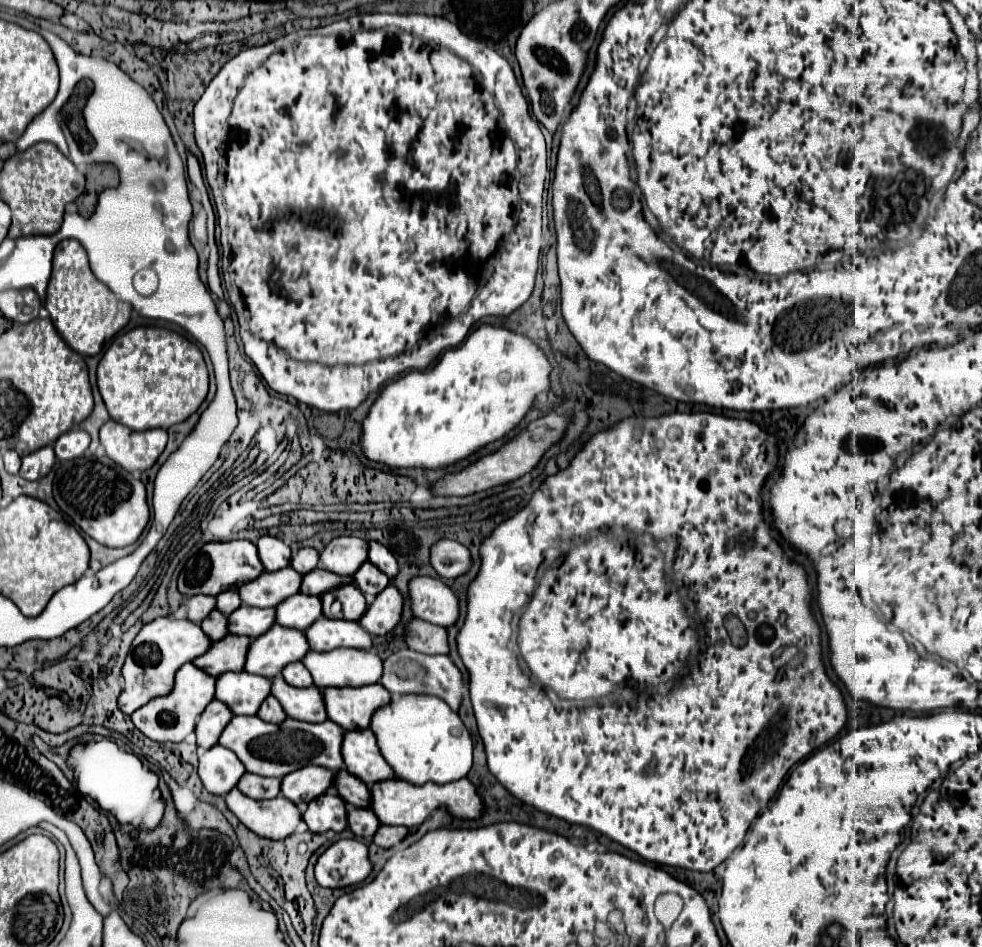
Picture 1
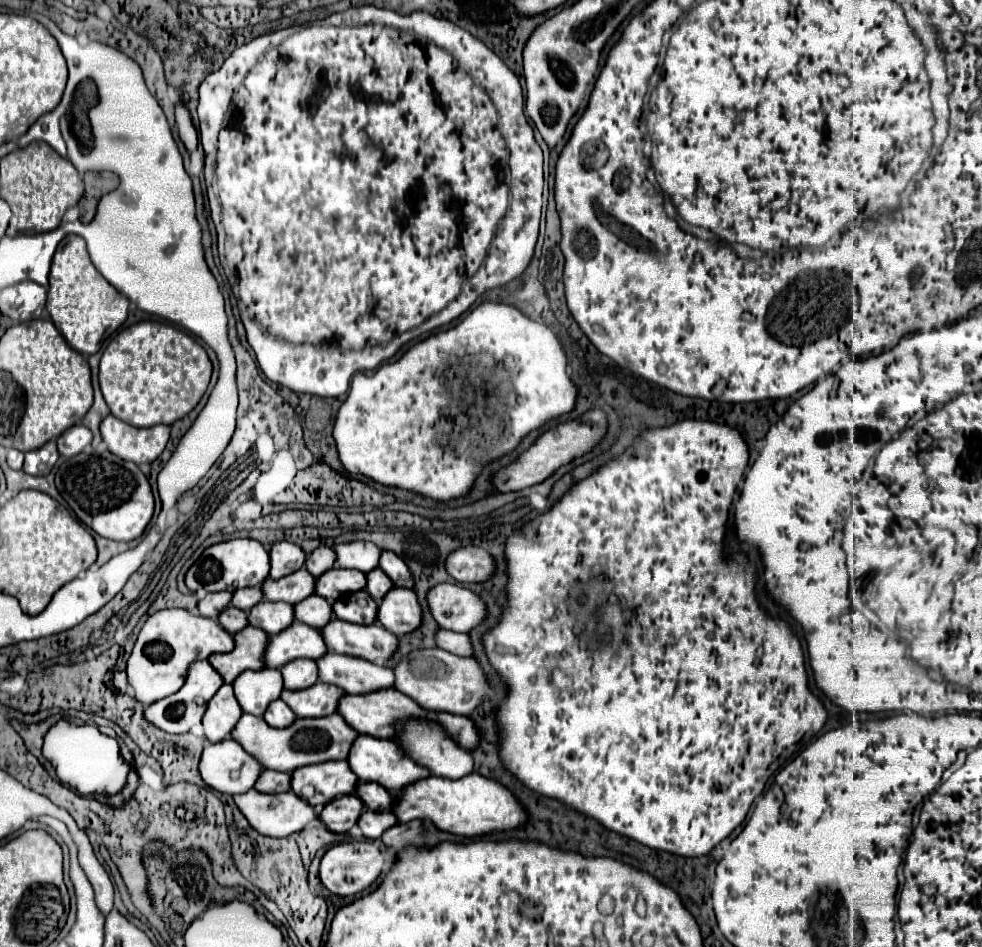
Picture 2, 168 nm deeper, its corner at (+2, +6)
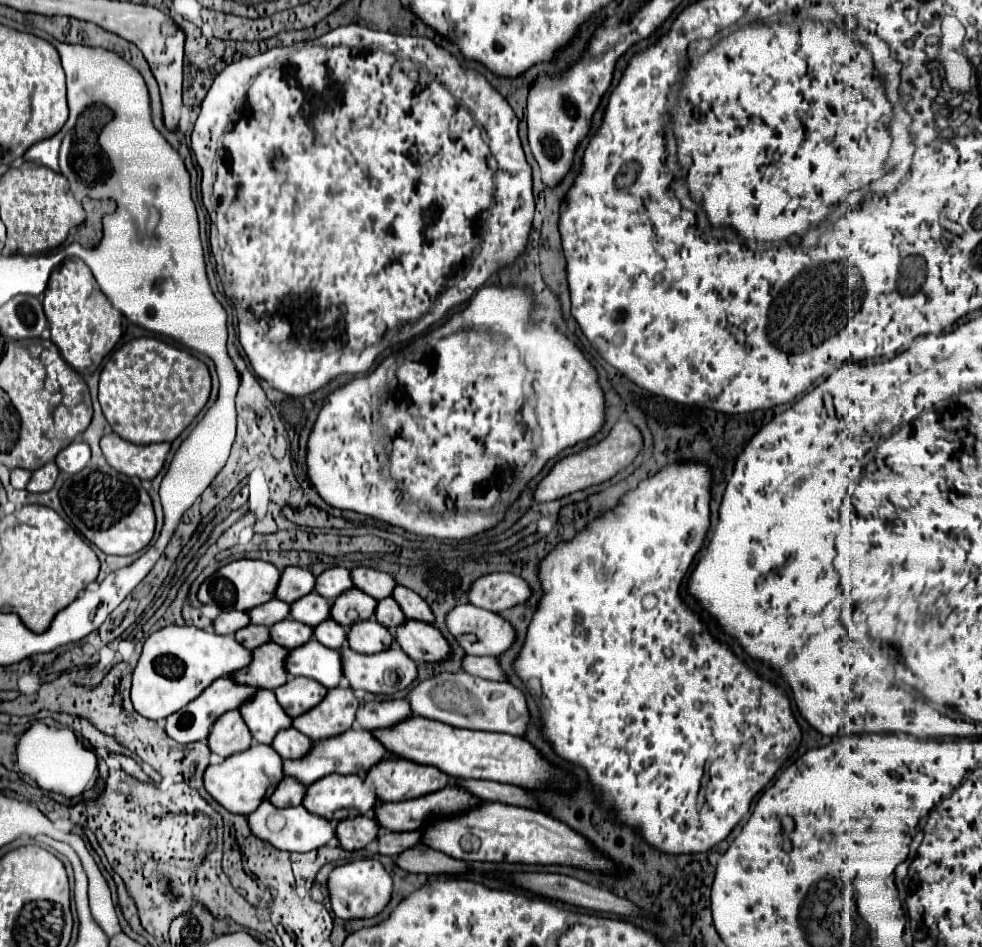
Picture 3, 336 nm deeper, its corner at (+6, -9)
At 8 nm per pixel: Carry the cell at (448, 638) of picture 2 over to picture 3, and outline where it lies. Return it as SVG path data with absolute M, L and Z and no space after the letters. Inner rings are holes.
M466 655L464 657L464 671L482 679L490 681L506 681L506 675L500 667L500 661L496 657L474 657Z

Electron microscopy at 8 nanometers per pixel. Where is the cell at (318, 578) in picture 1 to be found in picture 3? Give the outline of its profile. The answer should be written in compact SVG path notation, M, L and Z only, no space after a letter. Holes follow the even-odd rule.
M350 589L342 593L332 605L332 619L344 627L350 623L360 623L362 619L372 619L374 607L378 605L376 599L362 593L360 589Z

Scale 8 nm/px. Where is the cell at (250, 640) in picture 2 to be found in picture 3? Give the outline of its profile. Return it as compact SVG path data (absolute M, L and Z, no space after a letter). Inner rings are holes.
M266 643L254 649L252 663L242 671L236 671L232 677L242 685L252 685L260 689L276 689L288 681L286 675L286 655L288 649L278 643Z

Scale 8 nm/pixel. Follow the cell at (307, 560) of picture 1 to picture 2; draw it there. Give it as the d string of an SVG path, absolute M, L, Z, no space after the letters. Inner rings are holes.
M318 546L308 558L306 558L306 570L312 574L312 576L320 576L324 574L326 570L334 568L334 562L336 562L336 554L332 548L328 546Z

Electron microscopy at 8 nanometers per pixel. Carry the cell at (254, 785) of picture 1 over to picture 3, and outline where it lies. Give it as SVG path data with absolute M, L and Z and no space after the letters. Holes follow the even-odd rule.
M284 777L276 791L270 797L270 803L276 807L298 807L306 795L306 785L298 783L298 779Z

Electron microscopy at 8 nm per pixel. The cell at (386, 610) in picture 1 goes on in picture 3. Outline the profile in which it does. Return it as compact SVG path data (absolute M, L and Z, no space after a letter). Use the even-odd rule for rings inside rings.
M408 619L394 631L394 637L404 653L418 663L442 663L452 655L448 639L434 625L422 621Z

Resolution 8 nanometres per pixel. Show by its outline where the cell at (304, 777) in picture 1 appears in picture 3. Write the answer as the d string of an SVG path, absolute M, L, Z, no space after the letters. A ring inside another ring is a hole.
M326 775L322 779L318 779L316 783L312 783L306 791L304 797L304 805L310 813L320 815L328 821L342 821L348 817L358 817L358 815L368 815L374 811L374 807L380 801L374 795L374 789L370 787L370 783L366 783L362 777L358 775Z

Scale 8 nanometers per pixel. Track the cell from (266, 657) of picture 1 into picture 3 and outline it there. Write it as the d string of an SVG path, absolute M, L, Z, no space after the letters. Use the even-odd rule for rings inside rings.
M316 639L290 651L286 659L286 671L294 677L310 677L322 683L326 689L334 689L342 681L342 655L336 649L324 647Z

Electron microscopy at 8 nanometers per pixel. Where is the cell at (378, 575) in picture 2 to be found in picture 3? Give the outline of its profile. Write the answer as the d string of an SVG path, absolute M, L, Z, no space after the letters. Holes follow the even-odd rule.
M388 597L388 599L382 599L378 601L378 609L376 609L376 621L382 623L384 627L388 627L390 631L394 631L394 627L398 627L398 623L404 623L406 617L400 609L400 605Z

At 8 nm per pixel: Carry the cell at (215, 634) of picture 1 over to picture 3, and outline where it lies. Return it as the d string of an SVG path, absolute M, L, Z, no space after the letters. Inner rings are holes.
M248 625L242 631L238 631L234 637L246 649L254 649L254 647L260 647L260 645L270 641L270 629L268 627L260 627L260 625Z

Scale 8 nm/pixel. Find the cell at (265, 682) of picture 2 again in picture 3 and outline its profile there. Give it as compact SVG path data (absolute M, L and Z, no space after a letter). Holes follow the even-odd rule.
M260 689L248 703L240 707L240 713L258 743L272 745L278 731L292 727L292 719L282 711L274 691Z

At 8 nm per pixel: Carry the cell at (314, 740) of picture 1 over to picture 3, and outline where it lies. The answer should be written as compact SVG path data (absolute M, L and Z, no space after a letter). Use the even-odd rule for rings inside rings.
M348 729L346 733L332 737L332 739L324 739L324 741L316 741L310 755L306 755L306 759L298 759L298 761L284 761L284 773L296 777L300 783L312 785L314 781L332 775L332 773L340 773L340 775L348 775L348 773L358 773L364 775L370 767L378 765L382 759L392 757L390 751L370 733L364 729Z

